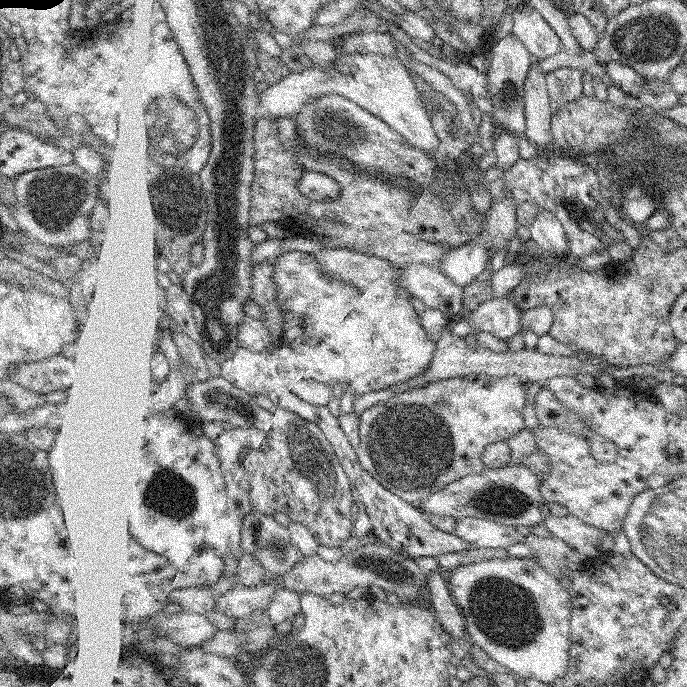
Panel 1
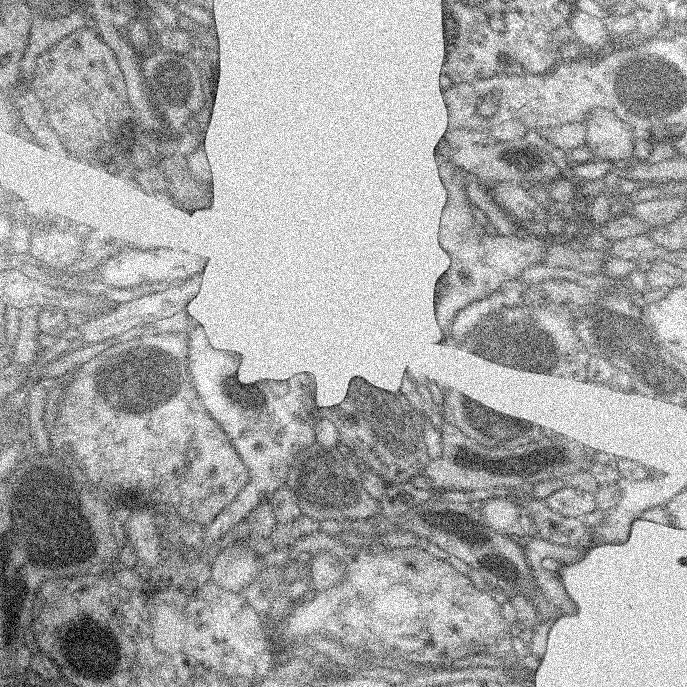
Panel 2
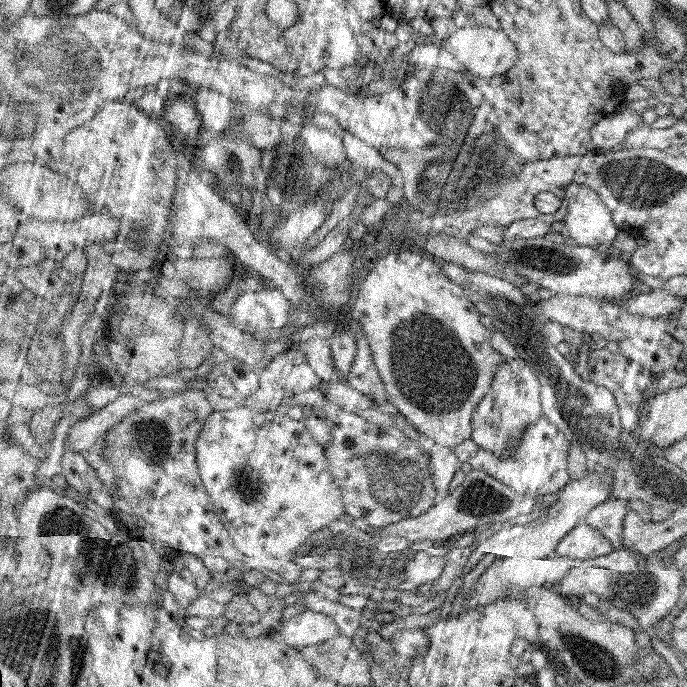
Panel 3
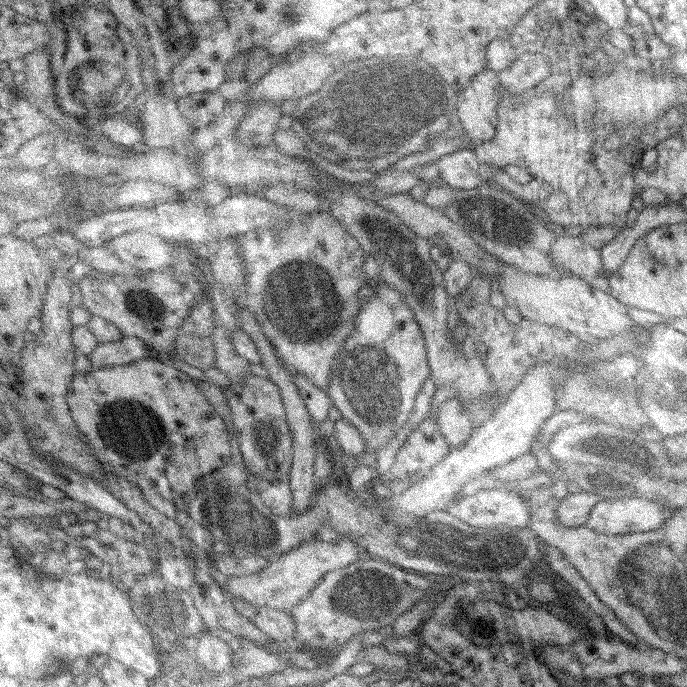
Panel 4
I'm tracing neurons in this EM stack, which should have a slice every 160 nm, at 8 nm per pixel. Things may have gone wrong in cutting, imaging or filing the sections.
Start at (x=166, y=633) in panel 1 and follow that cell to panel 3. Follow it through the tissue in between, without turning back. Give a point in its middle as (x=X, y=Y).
(x=307, y=629)

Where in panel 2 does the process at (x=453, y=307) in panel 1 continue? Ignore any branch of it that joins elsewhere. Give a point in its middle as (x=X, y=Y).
(x=514, y=197)

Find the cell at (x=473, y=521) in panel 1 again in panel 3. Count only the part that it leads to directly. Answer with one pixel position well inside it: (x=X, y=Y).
(x=585, y=541)

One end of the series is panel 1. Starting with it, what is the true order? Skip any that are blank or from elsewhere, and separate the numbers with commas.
1, 2, 3, 4

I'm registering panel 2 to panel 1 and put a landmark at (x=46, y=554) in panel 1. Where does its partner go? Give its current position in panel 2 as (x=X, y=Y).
(x=177, y=449)

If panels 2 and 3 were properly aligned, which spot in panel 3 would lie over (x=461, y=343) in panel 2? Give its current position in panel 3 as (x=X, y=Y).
(x=477, y=429)

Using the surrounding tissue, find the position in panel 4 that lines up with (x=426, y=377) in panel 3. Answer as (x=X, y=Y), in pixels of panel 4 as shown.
(x=298, y=326)

